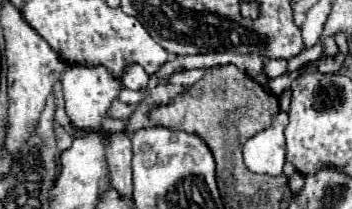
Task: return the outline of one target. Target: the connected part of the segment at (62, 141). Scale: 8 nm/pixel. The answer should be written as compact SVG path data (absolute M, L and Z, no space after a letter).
M55 125L55 131L57 131L57 149L59 149L59 153L63 153L65 149L71 147L73 137L61 125Z

